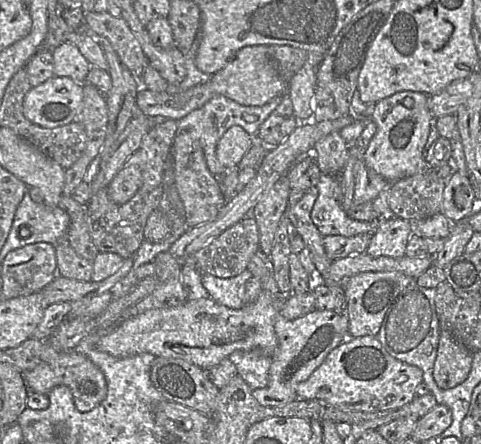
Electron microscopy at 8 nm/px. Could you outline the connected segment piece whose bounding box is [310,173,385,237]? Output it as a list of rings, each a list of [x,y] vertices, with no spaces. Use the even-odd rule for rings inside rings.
[[[321,175],[318,178],[317,188],[318,197],[312,207],[310,217],[323,237],[341,235],[353,237],[358,234],[373,234],[379,224],[385,218],[375,219],[372,221],[358,221],[350,218],[340,202],[334,198],[333,182],[337,177]],[[323,210],[323,219],[318,219],[318,213]]]

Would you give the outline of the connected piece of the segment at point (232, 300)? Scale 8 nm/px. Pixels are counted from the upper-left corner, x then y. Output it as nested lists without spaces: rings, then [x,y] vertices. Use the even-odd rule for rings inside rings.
[[[248,269],[232,278],[203,274],[201,283],[215,302],[231,309],[240,309],[248,304],[245,301],[245,283],[252,277]]]

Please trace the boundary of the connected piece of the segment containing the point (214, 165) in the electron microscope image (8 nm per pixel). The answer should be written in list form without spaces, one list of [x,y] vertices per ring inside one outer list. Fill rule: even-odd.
[[[217,95],[206,102],[201,108],[193,110],[179,120],[175,120],[177,123],[177,132],[196,130],[196,132],[199,133],[199,141],[204,150],[207,166],[210,172],[214,176],[223,176],[227,169],[216,157],[216,146],[220,138],[234,125],[242,127],[249,135],[256,136],[261,123],[263,123],[263,121],[276,109],[281,100],[282,96],[278,96],[263,106],[243,106],[227,97],[224,97],[223,95]],[[245,114],[255,115],[257,117],[256,121],[246,122],[243,119]]]

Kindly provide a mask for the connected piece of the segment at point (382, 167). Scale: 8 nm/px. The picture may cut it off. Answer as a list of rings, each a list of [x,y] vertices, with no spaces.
[[[402,91],[371,105],[371,119],[377,130],[364,152],[366,165],[389,183],[421,173],[427,169],[436,169],[440,177],[449,179],[450,166],[432,167],[423,157],[423,150],[433,118],[428,110],[430,95],[422,92]]]

